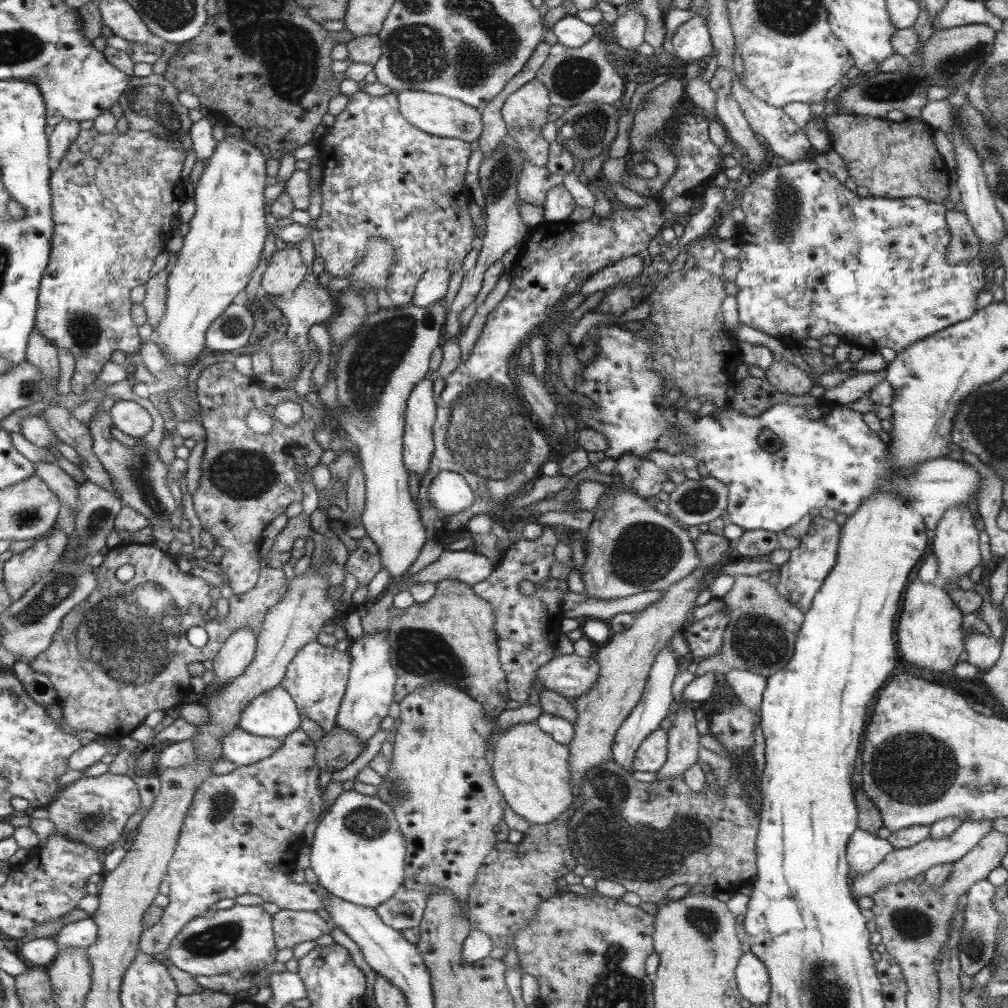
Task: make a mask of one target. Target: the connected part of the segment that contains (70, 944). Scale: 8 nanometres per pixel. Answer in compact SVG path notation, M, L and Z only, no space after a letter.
M92 917L67 923L54 936L61 953L66 948L89 948L98 939L98 924Z

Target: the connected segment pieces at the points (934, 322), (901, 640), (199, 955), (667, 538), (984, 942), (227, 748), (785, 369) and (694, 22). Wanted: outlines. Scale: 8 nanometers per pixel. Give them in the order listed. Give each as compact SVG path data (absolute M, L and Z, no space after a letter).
M803 159L797 162L783 164L782 166L766 166L762 171L753 173L751 182L739 193L741 202L739 209L743 212L741 232L735 236L735 242L742 246L738 261L738 274L733 280L737 287L736 309L738 320L741 324L749 326L775 338L789 349L798 348L797 342L802 339L819 339L832 335L840 340L845 340L859 349L878 350L887 347L895 352L904 351L909 345L926 337L936 335L937 332L952 326L952 324L967 320L976 312L975 298L982 290L984 280L984 265L979 258L969 260L968 263L947 264L945 252L949 247L949 230L945 223L947 210L942 204L923 200L921 197L905 197L904 199L889 200L888 198L869 197L859 198L857 194L849 192L843 183L831 178L825 170L815 166L814 162Z
M914 577L904 594L901 616L897 623L897 650L901 651L901 660L935 674L951 672L964 647L961 612L943 594L940 584L935 588Z
M235 903L227 909L210 908L205 914L185 924L164 951L168 962L191 976L213 976L228 972L256 973L265 964L275 962L271 916L261 905L241 906Z
M607 487L598 500L588 530L584 533L585 560L578 571L584 594L589 598L615 599L649 590L665 591L697 568L700 557L693 540L682 525L676 524L668 514L659 513L645 503L645 498L635 492L620 493Z
M983 879L972 884L962 897L962 923L958 934L957 959L959 959L961 972L965 972L969 976L973 976L987 965L995 953L996 942L998 941L996 930L1002 917L993 908L992 898L995 889L996 887L989 884L987 879Z
M233 728L221 739L222 758L239 766L247 766L268 759L281 747L281 738L262 738Z
M772 361L764 370L765 380L783 394L801 396L807 394L813 385L807 373L787 361Z
M697 14L680 24L671 37L672 56L686 64L711 55L712 38L709 38L707 27L706 20Z

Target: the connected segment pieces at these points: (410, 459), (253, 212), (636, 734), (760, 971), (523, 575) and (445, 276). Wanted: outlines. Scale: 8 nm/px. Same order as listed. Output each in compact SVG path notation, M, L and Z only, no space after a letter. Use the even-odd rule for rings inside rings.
M431 377L421 379L408 394L404 412L404 467L420 480L428 474L435 450L433 426L436 420Z
M246 132L242 134L243 138L238 139L237 137L231 135L230 137L223 137L214 148L214 151L211 153L211 156L206 160L202 173L197 180L193 192L193 202L195 203L195 214L193 218L189 220L189 232L185 234L183 238L183 246L179 252L177 252L177 260L174 268L169 272L167 279L167 295L166 295L166 304L165 312L161 322L157 323L157 329L155 329L155 334L153 335L158 349L161 354L167 359L174 367L176 364L191 366L195 364L193 358L195 354L203 348L203 334L205 330L209 328L211 321L214 318L217 318L223 310L233 302L233 298L237 296L237 292L241 292L249 280L249 274L257 268L259 264L259 252L263 248L263 240L265 240L265 230L267 230L267 224L263 220L265 216L265 202L263 202L263 190L265 190L265 155L261 152L261 149L258 149L256 145L252 145L249 140L247 140Z
M669 644L659 651L659 654L657 654L649 670L647 686L641 695L640 704L637 704L636 707L632 709L632 713L624 723L620 725L620 728L616 732L615 742L612 746L612 761L619 765L621 769L624 769L625 772L632 770L635 751L637 751L641 742L643 742L651 732L657 730L662 720L670 715L669 708L673 702L671 685L678 672L676 657L671 647L669 647Z
M751 952L741 956L735 968L735 979L740 995L744 996L751 1006L768 1002L771 994L768 969Z
M560 526L560 531L553 531L553 527L545 527L542 529L540 537L529 541L519 540L512 542L510 547L501 553L501 557L491 571L489 577L485 580L477 582L472 587L472 591L476 593L478 597L488 601L493 607L493 612L496 615L495 631L496 631L496 644L499 646L499 659L500 664L503 666L505 677L507 678L507 684L509 686L509 700L518 702L520 706L527 700L527 694L529 694L529 688L535 681L535 670L545 663L548 663L553 654L555 654L555 642L557 642L557 636L559 636L559 622L561 622L561 614L559 614L559 598L564 596L564 592L567 592L567 585L565 580L555 580L551 577L551 564L553 564L553 548L559 541L567 543L572 530L566 529ZM521 580L529 580L535 584L534 593L529 595L529 598L523 598L519 592L517 592L517 584Z
M435 268L425 272L417 281L411 304L413 306L437 304L445 296L450 275L451 273L445 268Z

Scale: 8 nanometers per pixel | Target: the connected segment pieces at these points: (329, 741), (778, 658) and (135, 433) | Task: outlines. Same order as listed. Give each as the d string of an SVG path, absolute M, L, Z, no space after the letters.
M338 726L332 727L327 735L317 740L315 763L331 773L345 768L363 750L357 738Z
M736 576L731 590L720 600L724 602L729 621L719 652L701 660L694 676L713 673L721 680L727 671L735 669L767 678L785 667L792 657L794 640L803 622L801 611L779 598L776 588L757 576Z
M117 401L117 404L109 413L112 422L119 427L119 430L122 430L133 439L139 440L153 426L147 411L134 401Z

